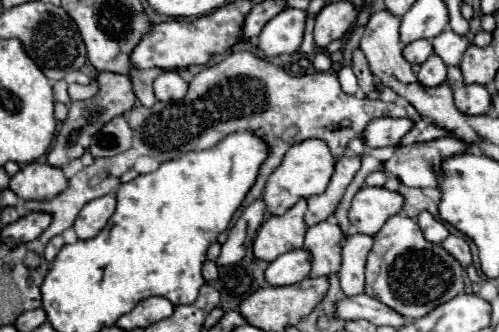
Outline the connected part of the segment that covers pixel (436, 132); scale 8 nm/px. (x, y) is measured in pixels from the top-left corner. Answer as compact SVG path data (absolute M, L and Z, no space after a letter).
M429 125L425 130L423 130L417 137L417 142L428 142L433 139L451 136L452 134L443 128L435 125Z

